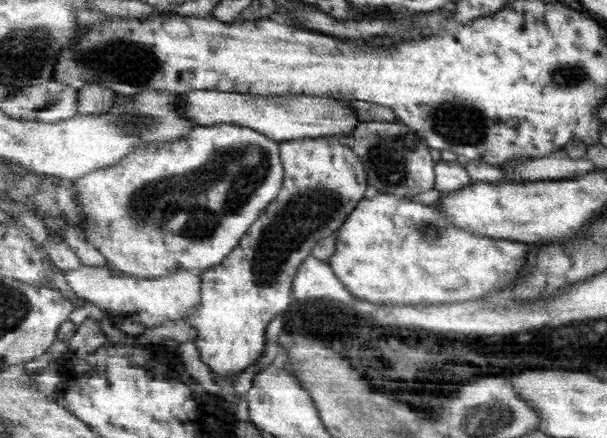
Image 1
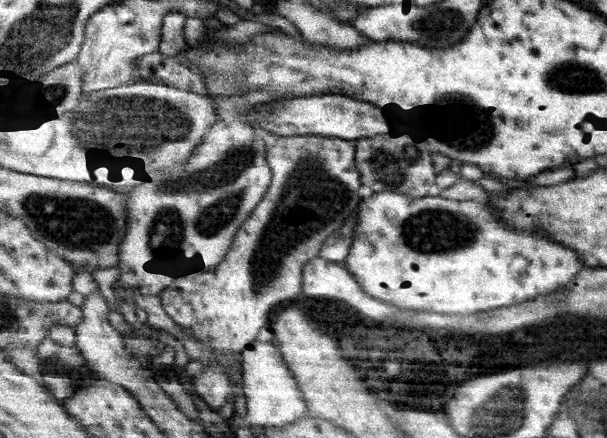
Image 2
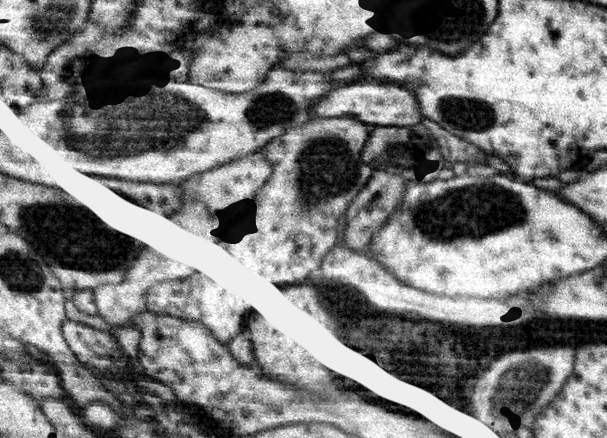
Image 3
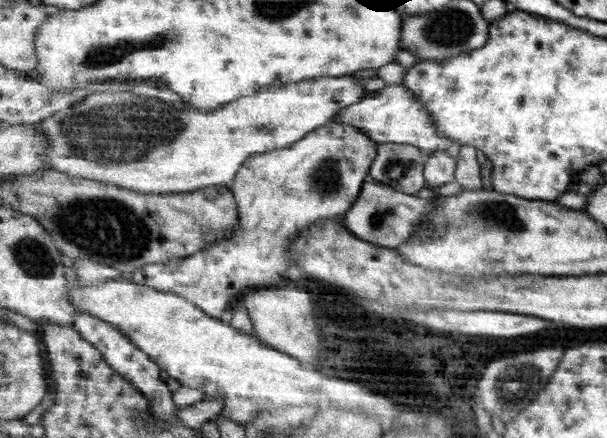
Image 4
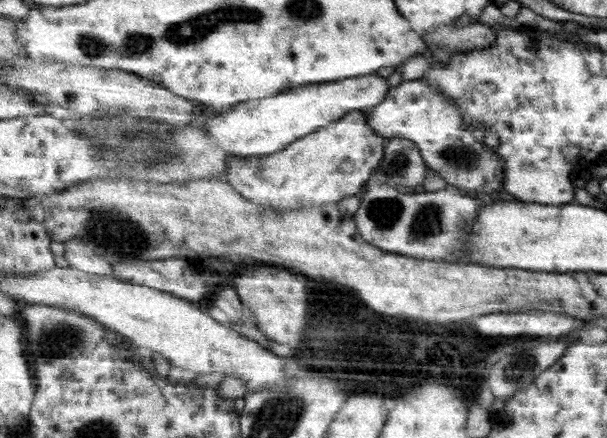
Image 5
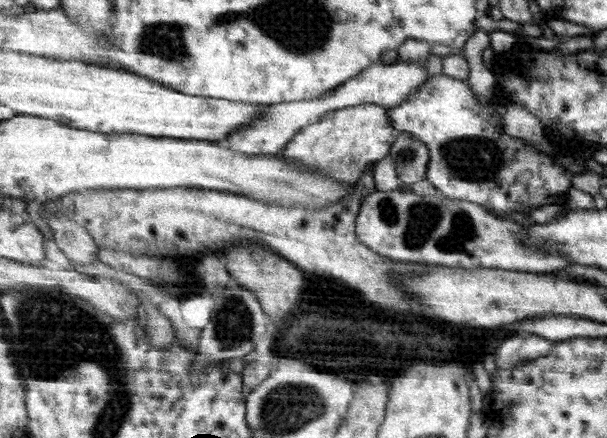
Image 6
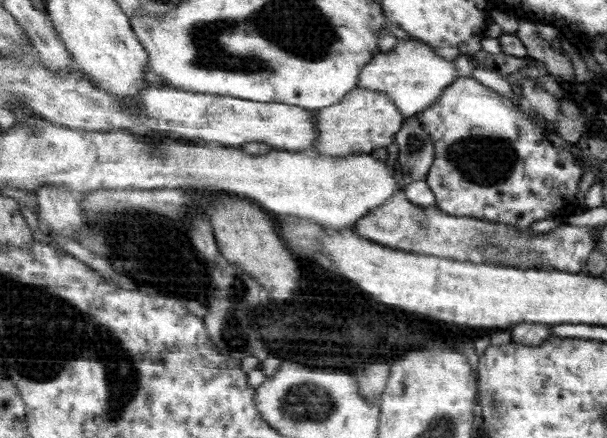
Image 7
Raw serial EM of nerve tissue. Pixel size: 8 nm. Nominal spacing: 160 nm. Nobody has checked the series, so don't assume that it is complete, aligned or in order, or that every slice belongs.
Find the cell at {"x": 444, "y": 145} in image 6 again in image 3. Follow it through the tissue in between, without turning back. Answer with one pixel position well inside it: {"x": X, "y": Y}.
{"x": 388, "y": 105}

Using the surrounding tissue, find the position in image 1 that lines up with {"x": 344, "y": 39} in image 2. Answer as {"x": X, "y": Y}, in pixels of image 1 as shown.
{"x": 344, "y": 39}

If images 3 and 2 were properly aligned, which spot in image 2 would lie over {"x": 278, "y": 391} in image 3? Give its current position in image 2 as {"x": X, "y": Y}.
{"x": 287, "y": 379}

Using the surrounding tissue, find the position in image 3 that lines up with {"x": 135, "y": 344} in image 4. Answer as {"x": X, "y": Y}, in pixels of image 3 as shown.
{"x": 127, "y": 355}

